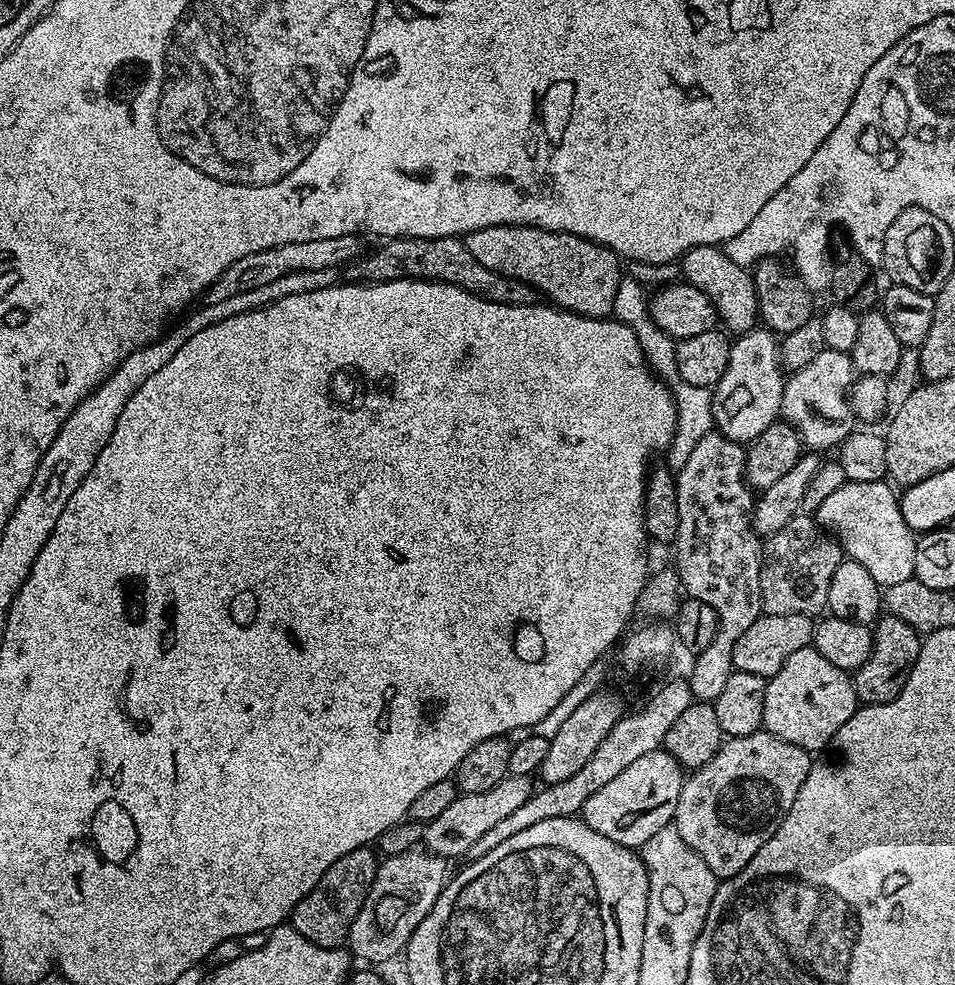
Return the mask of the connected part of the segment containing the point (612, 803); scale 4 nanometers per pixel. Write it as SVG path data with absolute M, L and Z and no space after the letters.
M663 750L643 754L617 774L606 786L586 799L582 819L590 830L598 830L602 838L618 842L618 846L639 850L658 830L669 827L676 819L675 804L686 779L681 761Z

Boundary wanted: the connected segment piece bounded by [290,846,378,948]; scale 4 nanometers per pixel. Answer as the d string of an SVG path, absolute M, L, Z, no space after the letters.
M371 847L350 850L350 854L342 854L326 874L316 883L316 888L298 902L298 906L290 917L290 923L302 938L314 942L314 946L338 948L347 941L348 931L358 918L358 910L362 910L362 902L366 902L366 894L370 894L370 886L376 877L378 856Z

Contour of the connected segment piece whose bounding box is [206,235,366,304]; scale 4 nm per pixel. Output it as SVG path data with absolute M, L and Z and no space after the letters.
M363 235L318 238L314 242L286 242L282 246L270 246L254 254L246 254L246 258L238 258L238 262L230 262L230 266L222 270L220 277L208 288L207 303L217 304L226 298L234 298L234 294L239 292L258 290L258 286L266 286L269 282L274 282L274 278L282 278L285 274L306 270L339 269L341 266L347 266L365 255L364 243L366 240Z

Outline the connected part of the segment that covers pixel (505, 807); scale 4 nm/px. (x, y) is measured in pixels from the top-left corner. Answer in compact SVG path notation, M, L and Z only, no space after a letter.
M507 776L494 790L482 790L482 794L460 794L449 808L438 818L424 825L423 847L434 856L453 858L452 856L465 857L470 846L478 841L486 830L493 829L498 822L504 821L510 814L514 814L527 799L534 793L532 776Z

